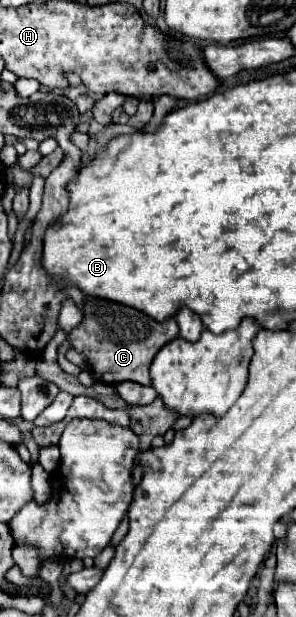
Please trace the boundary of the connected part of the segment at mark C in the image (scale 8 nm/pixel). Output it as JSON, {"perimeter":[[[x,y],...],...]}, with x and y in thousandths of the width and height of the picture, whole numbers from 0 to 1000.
{"perimeter":[[[291,480],[277,496],[277,522],[250,535],[236,535],[230,551],[243,564],[297,583],[297,596],[318,606],[324,619],[405,622],[446,616],[480,626],[507,626],[507,587],[520,583],[527,571],[595,545],[601,525],[588,512],[561,515],[554,522],[534,522],[500,509],[453,502],[446,496],[412,496],[358,483]]]}

